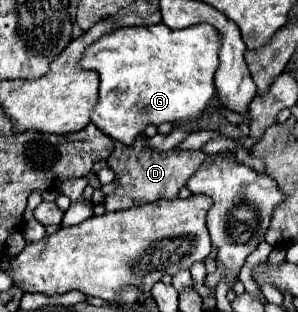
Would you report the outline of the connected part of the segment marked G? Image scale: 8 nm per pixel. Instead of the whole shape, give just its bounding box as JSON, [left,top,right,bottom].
[82,23,222,145]

